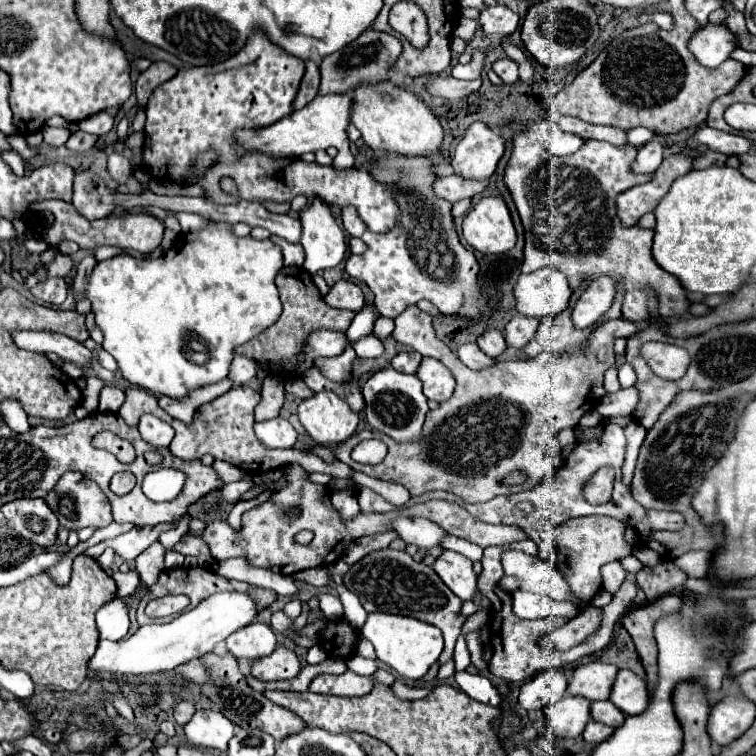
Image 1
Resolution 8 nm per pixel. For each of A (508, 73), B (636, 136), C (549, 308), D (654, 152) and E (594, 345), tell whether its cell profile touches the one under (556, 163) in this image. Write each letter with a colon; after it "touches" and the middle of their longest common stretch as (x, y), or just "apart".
A: apart
B: touches (632, 145)
C: touches (554, 268)
D: touches (637, 173)
E: touches (632, 321)

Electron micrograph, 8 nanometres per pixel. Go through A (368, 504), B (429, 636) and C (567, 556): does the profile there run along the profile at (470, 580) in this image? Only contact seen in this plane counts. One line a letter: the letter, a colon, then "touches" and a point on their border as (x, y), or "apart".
A: apart
B: apart
C: apart

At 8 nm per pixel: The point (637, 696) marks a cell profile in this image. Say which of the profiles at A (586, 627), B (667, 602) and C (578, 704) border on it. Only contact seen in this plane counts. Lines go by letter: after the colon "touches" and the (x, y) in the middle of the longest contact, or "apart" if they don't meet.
A: apart
B: touches (647, 687)
C: apart

